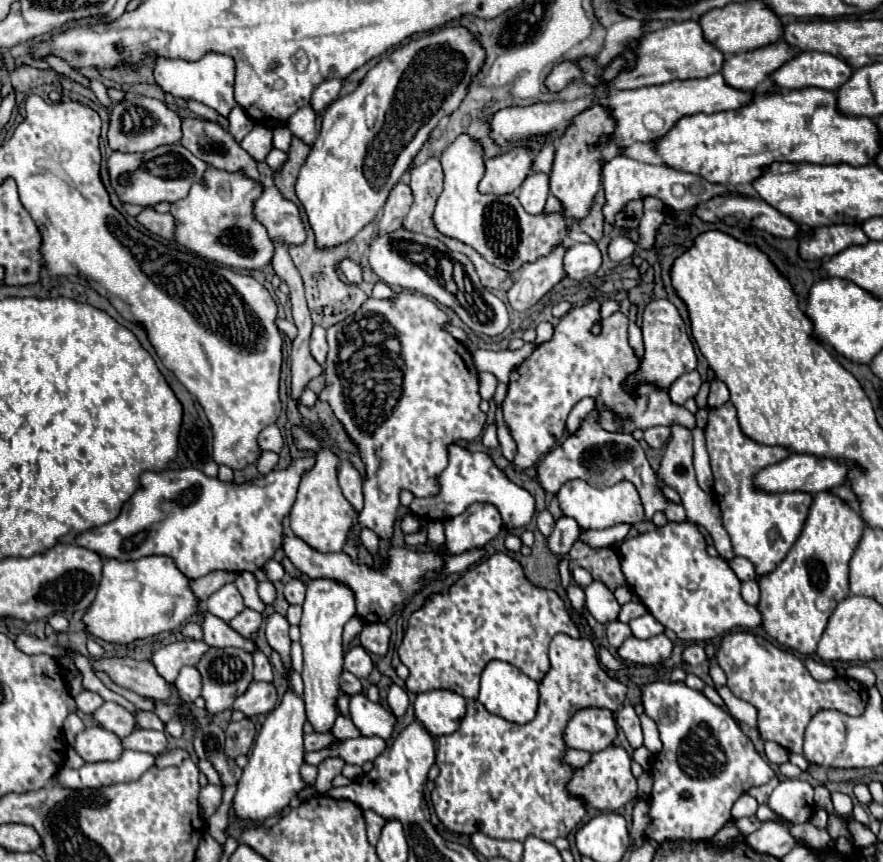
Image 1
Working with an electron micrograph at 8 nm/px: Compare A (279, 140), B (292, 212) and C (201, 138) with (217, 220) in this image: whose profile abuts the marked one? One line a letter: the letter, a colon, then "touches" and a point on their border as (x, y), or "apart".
A: apart
B: touches (254, 215)
C: touches (233, 172)

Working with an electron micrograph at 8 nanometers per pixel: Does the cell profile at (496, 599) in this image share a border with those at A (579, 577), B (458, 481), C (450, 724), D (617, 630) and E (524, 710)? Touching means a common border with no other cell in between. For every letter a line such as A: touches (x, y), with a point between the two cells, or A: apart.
A: apart
B: apart
C: touches (445, 689)
D: apart
E: touches (511, 665)

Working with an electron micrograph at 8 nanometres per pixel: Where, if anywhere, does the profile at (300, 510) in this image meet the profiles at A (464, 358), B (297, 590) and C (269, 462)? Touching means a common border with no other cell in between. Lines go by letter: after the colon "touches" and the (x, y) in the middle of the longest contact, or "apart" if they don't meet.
A: touches (353, 524)
B: apart
C: apart

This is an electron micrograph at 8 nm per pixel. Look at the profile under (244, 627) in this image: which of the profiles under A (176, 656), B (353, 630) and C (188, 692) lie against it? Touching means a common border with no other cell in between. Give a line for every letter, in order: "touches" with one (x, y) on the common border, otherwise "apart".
A: apart
B: apart
C: apart

